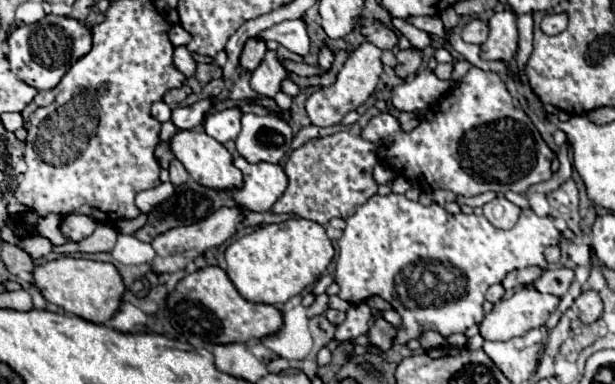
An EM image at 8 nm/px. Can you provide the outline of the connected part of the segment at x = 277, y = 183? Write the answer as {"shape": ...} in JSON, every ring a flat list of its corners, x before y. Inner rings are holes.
{"shape":[[236,157,234,167,242,171,244,181,240,187,228,189,224,193,248,211,270,211,288,185,288,179,280,165,272,163,252,165,244,157]]}

